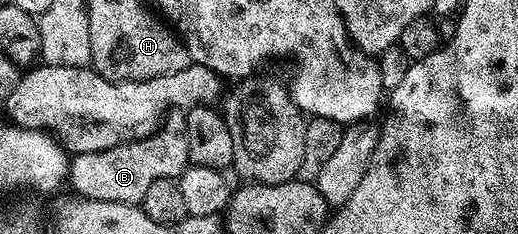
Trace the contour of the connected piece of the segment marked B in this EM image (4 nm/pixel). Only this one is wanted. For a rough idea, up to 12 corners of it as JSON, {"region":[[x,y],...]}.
{"region":[[186,115],[155,134],[71,157],[73,193],[138,204],[189,162]]}

